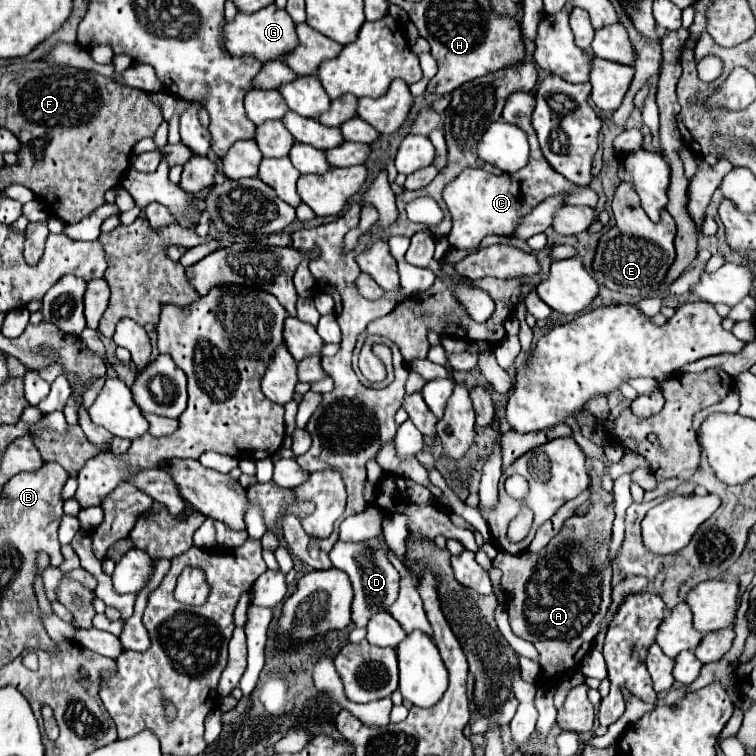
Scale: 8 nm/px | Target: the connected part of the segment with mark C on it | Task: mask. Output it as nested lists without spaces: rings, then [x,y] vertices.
[[[512,93],[504,107],[504,121],[518,125],[528,133],[530,141],[530,163],[508,175],[497,177],[485,172],[483,169],[466,169],[462,171],[446,189],[444,189],[444,201],[452,213],[454,227],[448,235],[448,241],[452,247],[458,249],[476,249],[480,241],[488,235],[512,235],[514,227],[524,219],[542,199],[554,195],[554,193],[566,193],[568,205],[590,205],[594,207],[598,203],[598,195],[590,187],[576,187],[574,183],[568,183],[562,179],[562,175],[554,173],[554,169],[542,159],[542,151],[538,147],[538,139],[534,135],[534,127],[530,123],[530,115],[534,109],[534,95],[532,93]]]

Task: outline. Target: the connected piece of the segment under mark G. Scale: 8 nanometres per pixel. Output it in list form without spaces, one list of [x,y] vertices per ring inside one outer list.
[[[268,5],[256,13],[238,13],[234,21],[224,25],[224,45],[228,49],[230,55],[236,57],[256,57],[260,63],[266,61],[274,61],[280,59],[284,55],[288,55],[290,51],[294,51],[294,47],[298,45],[298,37],[294,31],[294,21],[290,19],[290,15],[284,9],[278,9],[276,5]]]

